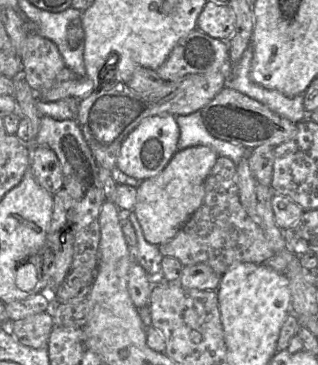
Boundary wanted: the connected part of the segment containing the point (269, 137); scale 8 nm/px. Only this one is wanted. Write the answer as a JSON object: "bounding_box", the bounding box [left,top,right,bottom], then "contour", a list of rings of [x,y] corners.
{"bounding_box":[200,85,297,150],"contour":[[[227,85],[200,112],[212,136],[249,150],[262,145],[276,147],[290,140],[297,130],[297,123],[277,115],[259,101]]]}

